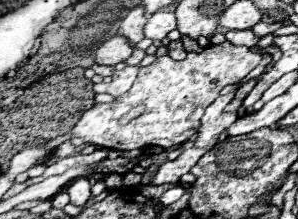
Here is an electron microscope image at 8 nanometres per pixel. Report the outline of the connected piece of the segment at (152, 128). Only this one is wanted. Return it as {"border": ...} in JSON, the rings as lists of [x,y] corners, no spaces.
{"border":[[[224,41],[220,45],[208,45],[206,49],[202,49],[202,53],[188,53],[188,57],[184,61],[174,61],[168,55],[162,55],[152,65],[142,67],[134,85],[124,95],[115,96],[114,103],[94,105],[92,109],[88,109],[82,115],[82,119],[76,123],[76,127],[65,134],[70,137],[64,142],[70,141],[74,137],[80,137],[82,141],[86,141],[90,145],[98,145],[98,147],[106,147],[106,149],[122,149],[122,151],[142,149],[146,145],[158,145],[164,149],[182,145],[192,135],[196,135],[200,117],[204,115],[206,107],[220,95],[220,91],[226,85],[240,83],[242,79],[246,79],[246,75],[260,63],[260,59],[262,59],[262,55],[258,51],[252,51],[248,47],[238,47],[228,41]]]}

